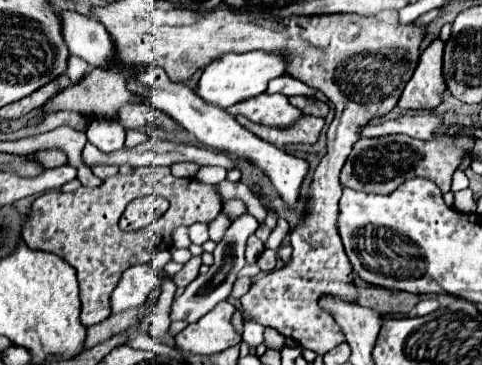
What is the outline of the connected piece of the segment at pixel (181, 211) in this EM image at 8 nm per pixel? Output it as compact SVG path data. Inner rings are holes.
M143 166L135 168L133 174L117 174L109 180L103 180L101 186L89 188L81 186L75 192L61 192L51 190L39 196L31 212L25 216L23 222L23 240L27 246L37 250L49 250L63 258L63 250L67 250L67 262L77 270L77 280L81 288L81 324L93 326L111 316L109 296L111 290L119 282L119 274L133 264L149 262L149 250L163 244L163 248L171 246L169 230L179 226L191 226L195 222L209 224L221 212L223 204L215 186L203 184L195 178L175 178L169 168L157 166ZM55 194L63 194L63 198L55 198ZM145 194L157 194L169 200L167 228L153 224L149 228L137 232L123 232L119 230L117 222L125 210L125 206ZM157 232L157 234L155 234Z

